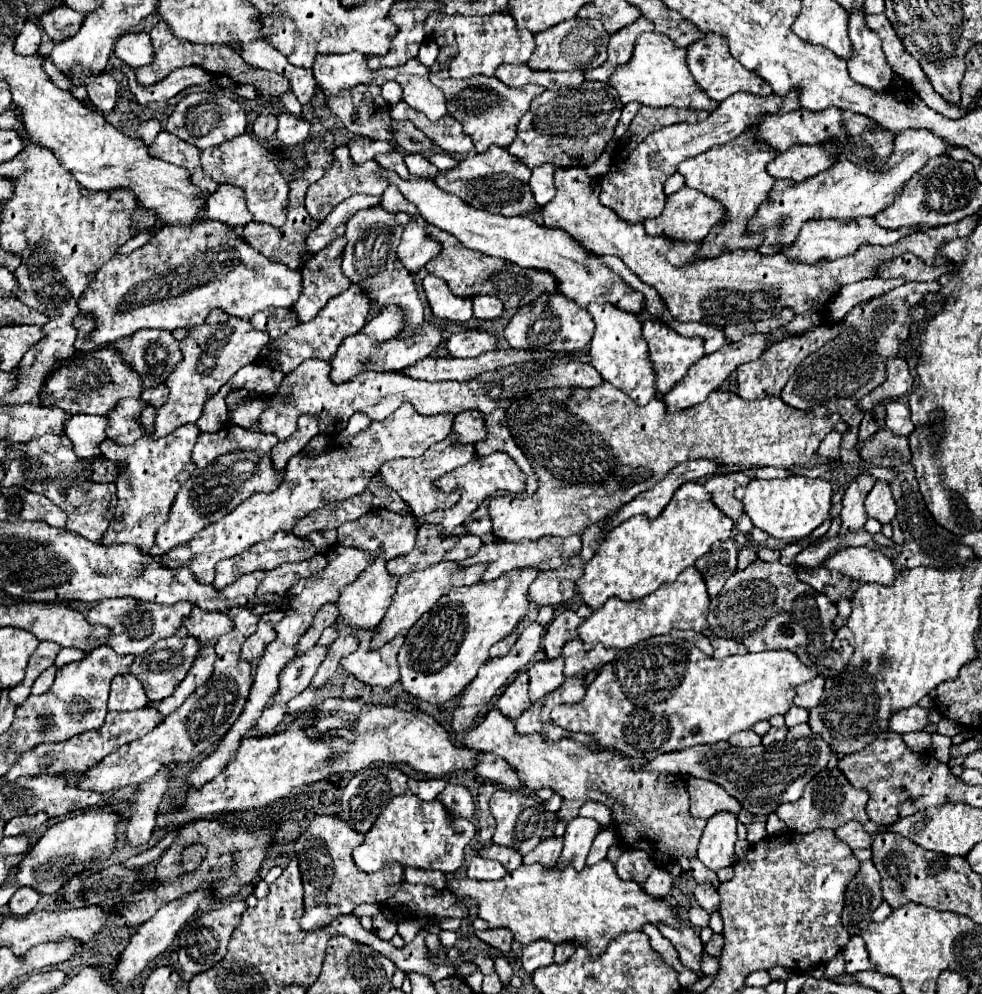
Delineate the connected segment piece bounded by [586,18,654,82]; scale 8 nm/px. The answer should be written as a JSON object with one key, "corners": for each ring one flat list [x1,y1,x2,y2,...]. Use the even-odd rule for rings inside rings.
{"corners":[[640,18,634,24,630,24,628,28,622,28,620,32,612,34,610,36,610,42,608,42,608,60,601,66,594,68,594,70,588,70,586,72,586,80,608,82,610,76,612,76,612,72,620,64,626,64,628,58,632,58,632,48,634,48,636,38,642,32,652,32,652,30,654,30,652,28,652,22,646,20,646,18]]}

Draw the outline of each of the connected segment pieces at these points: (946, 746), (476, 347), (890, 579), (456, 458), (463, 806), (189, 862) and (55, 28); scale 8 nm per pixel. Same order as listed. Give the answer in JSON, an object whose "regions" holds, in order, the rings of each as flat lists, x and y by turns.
{"regions":[[[937,732,932,733,932,744,930,748,937,760,948,763,951,744,952,741,950,737,940,735]],[[466,330,466,332,452,334,446,342,446,348,452,358,476,358,482,352,498,350,498,340,490,332]],[[866,546,860,548,846,548,836,552,826,560,830,570,838,570,862,584,876,582,876,584,894,584,896,568,888,556,878,550,870,550]],[[449,434,445,440,442,440,440,444,434,444,432,448,428,448,428,452,424,452,424,456,420,458,396,458,396,460,390,460,388,464,384,464,380,468,380,482,388,488,392,488,396,494,400,494,400,498,404,502,410,504,412,508,412,514,422,518,434,510,444,510,444,508,452,508,460,494,458,492,452,492,452,494,444,494,440,492,432,482,440,476,444,476,444,472,450,472,454,470,456,466,460,464,466,464,474,458,474,446,472,444,456,444,456,436]],[[446,786,442,794,438,794,438,800,452,812,452,818,466,818,472,820,474,816,474,798,464,786]],[[200,844,188,846,188,848,184,850,184,854,182,854,182,866,184,866,184,870,186,870,186,872,194,870,194,868,204,860,204,856,206,856,206,850,204,850]],[[56,6,44,14,34,14,32,18,38,18,44,32,50,36,52,42,64,42,68,38,72,38,82,22,84,22,84,14,68,8,68,6]]]}

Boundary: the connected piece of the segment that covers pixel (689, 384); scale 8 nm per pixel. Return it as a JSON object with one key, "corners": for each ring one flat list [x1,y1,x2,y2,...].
{"corners":[[754,334,754,336,744,336,740,342,732,342,732,344,726,344,722,346,720,350,716,350,714,354,708,354,708,356,702,356,700,362,696,362,690,372,684,376,684,380,680,380,680,384,676,384,676,388,672,388,672,392,664,394,662,400,666,404,666,410,668,412,678,412,678,410,686,410,686,408,692,408,700,402,704,402,708,398,710,392,718,390,722,386,722,382,740,366,740,364,746,364,746,362,752,362,756,360,764,350,768,348,768,334]]}

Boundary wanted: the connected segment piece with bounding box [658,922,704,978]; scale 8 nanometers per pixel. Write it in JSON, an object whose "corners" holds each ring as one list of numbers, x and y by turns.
{"corners":[[684,922,680,924,680,928,670,928,670,926,660,924,658,930,662,932,662,936,666,936,672,942,672,946,678,952,680,962,686,968,690,968,698,978,702,978,704,974,700,970,700,964,702,964,704,948,702,948,702,940,694,934,694,930,688,928]]}

